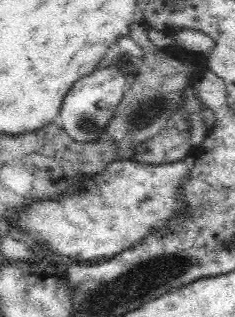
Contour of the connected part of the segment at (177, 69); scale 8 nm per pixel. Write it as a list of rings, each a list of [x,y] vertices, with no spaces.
[[[162,49],[154,50],[150,54],[144,54],[142,60],[138,60],[138,77],[129,82],[123,98],[118,104],[118,110],[112,118],[112,122],[106,126],[108,140],[118,145],[118,159],[130,159],[134,156],[134,148],[146,139],[158,134],[169,118],[177,112],[177,104],[181,92],[188,86],[192,72],[190,64],[180,63]]]

